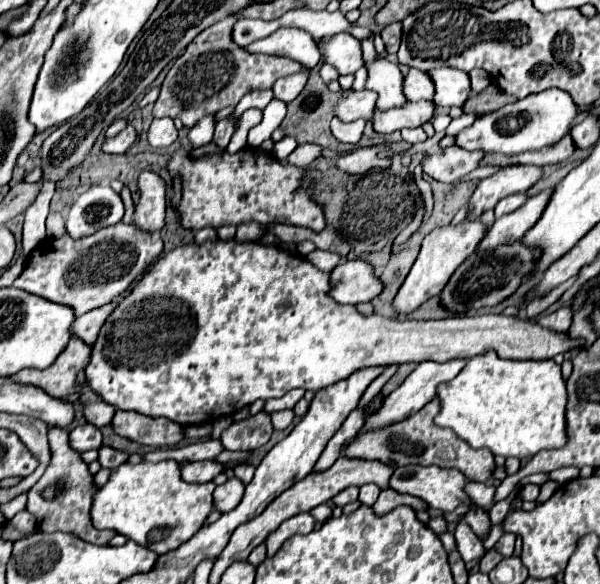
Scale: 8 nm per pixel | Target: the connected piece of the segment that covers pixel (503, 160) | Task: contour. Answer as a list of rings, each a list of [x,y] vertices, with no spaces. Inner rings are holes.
[[[566,136],[556,146],[544,148],[544,150],[536,150],[536,152],[522,152],[522,154],[516,154],[516,156],[486,154],[486,158],[482,160],[482,164],[498,164],[498,166],[508,166],[508,164],[536,164],[536,166],[560,164],[568,156],[572,156],[574,152],[576,152],[576,144],[572,142],[570,136]]]

